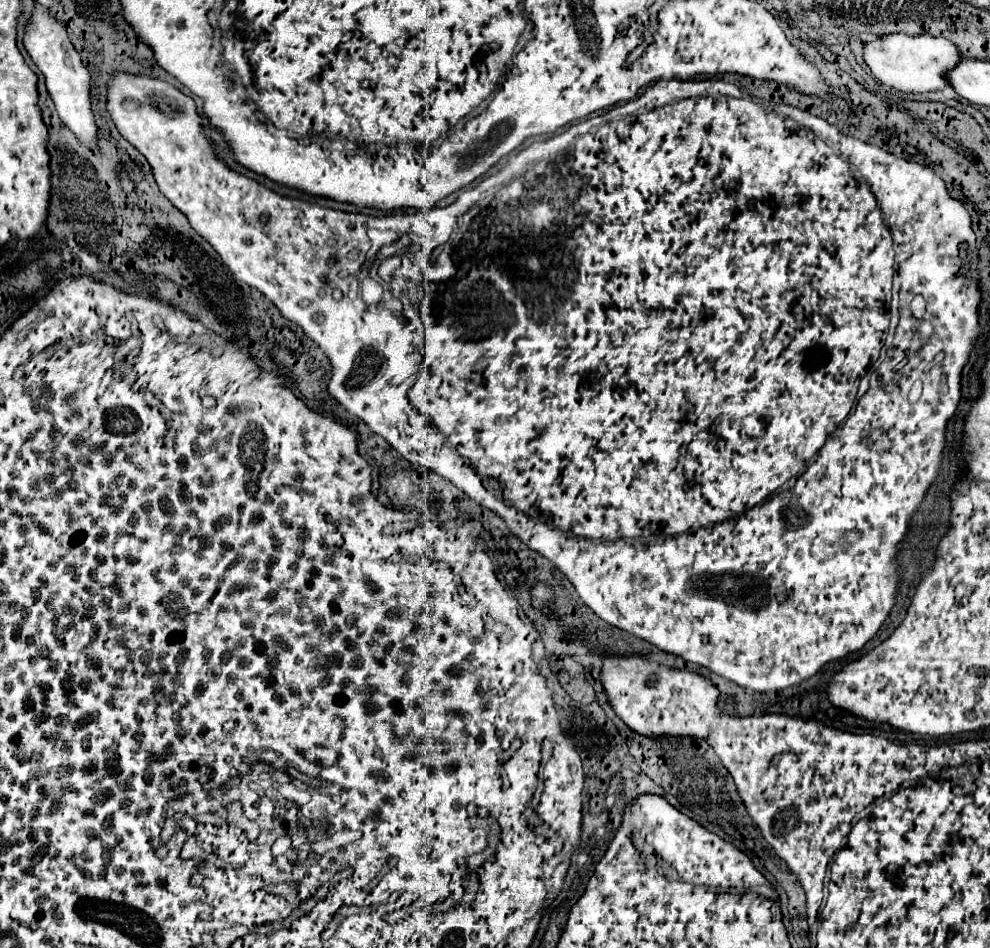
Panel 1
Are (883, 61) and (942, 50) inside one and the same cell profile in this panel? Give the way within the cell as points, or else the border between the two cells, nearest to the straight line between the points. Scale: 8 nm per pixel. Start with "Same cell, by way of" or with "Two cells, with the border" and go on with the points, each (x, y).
Same cell, by way of (912, 62)

